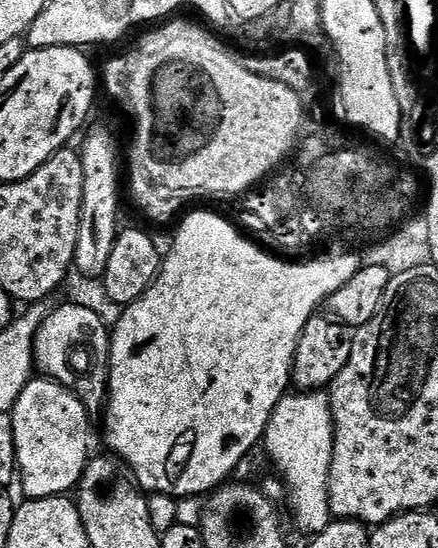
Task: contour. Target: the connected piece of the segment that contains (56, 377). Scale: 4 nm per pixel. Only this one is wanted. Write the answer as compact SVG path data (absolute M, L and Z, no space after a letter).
M67 302L64 306L56 305L51 314L37 328L35 337L35 368L40 375L46 376L52 382L59 382L75 391L75 395L83 401L83 407L88 415L102 415L107 401L107 372L111 360L111 336L109 326L103 323L103 318L95 310L87 306L78 306L75 302Z

